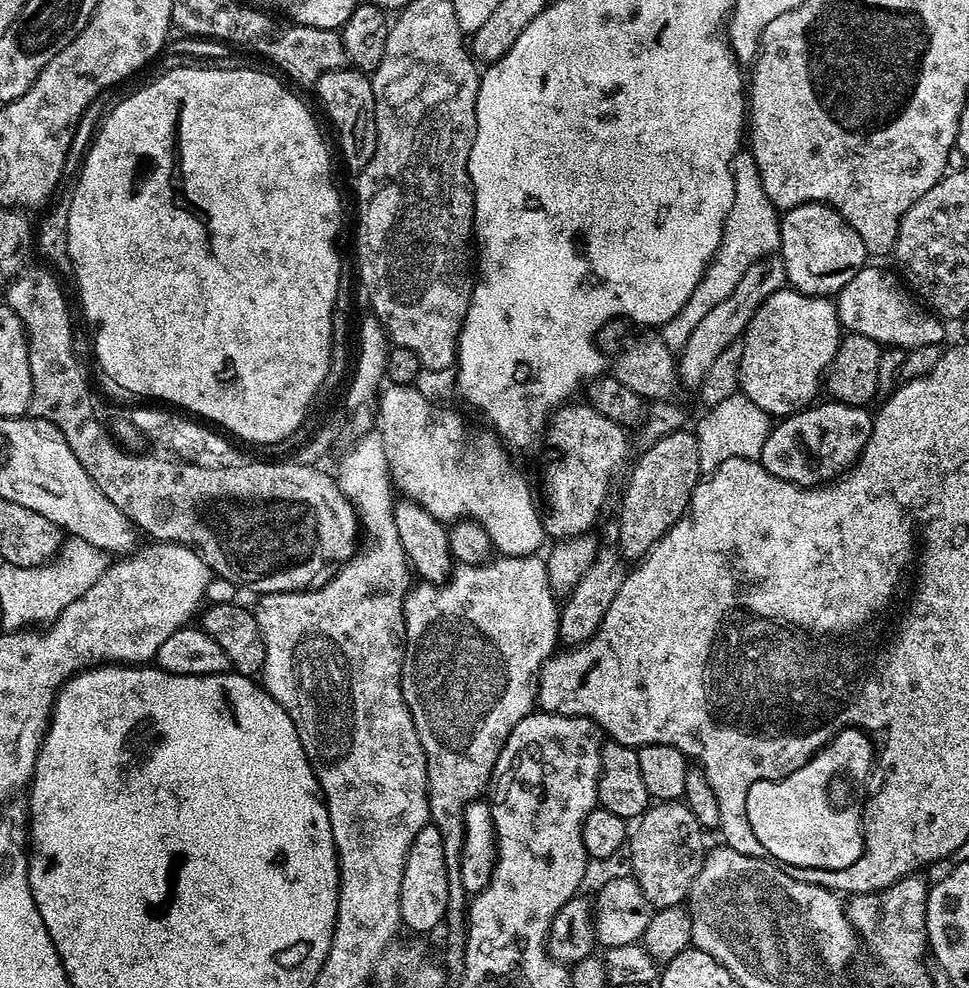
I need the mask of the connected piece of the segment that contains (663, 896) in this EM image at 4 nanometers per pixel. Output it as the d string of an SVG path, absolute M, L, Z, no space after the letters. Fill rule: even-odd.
M683 802L653 803L648 811L639 817L630 836L630 872L653 909L683 905L687 901L690 886L694 878L698 878L698 870L702 870L704 865L704 836L705 829L701 828L698 818L694 818L688 805Z

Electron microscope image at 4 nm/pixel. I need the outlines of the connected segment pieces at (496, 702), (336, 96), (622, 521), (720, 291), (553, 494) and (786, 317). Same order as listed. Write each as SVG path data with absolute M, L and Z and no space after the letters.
M539 555L534 556L501 556L489 559L482 564L461 564L448 577L445 584L417 583L404 598L404 661L400 671L400 689L402 698L414 718L422 750L426 754L428 771L428 819L442 834L442 850L446 854L446 874L456 872L456 864L462 866L462 846L464 845L464 811L468 804L481 799L492 783L492 771L498 762L498 754L504 748L506 738L522 718L533 711L536 704L536 686L540 668L548 657L558 648L560 635L560 608L557 597L548 581L548 565Z
M345 66L322 74L322 78L318 78L314 86L314 92L324 103L324 112L336 127L336 136L340 139L340 152L344 155L345 162L353 168L353 173L359 174L366 162L374 158L376 149L376 107L371 79L365 73Z
M680 429L670 435L663 436L660 440L653 441L637 460L622 498L618 518L618 542L616 542L621 556L630 562L643 559L649 549L660 541L684 516L692 492L696 489L701 478L698 442L693 431Z
M741 150L736 153L736 157L732 159L732 176L736 180L734 206L730 206L730 214L724 223L724 233L718 250L712 255L708 269L704 271L704 277L700 279L698 286L694 286L694 294L690 294L686 306L682 306L682 310L678 310L678 314L674 314L670 322L662 325L666 346L673 350L684 349L686 338L694 334L694 326L698 326L698 322L702 322L702 318L706 318L706 314L710 314L710 310L718 306L718 302L726 302L726 298L730 298L734 286L738 286L742 274L746 274L746 270L750 270L754 262L758 262L764 256L773 255L779 249L780 216L770 198L766 198L766 190L762 190L758 162L754 162L751 151Z
M569 402L556 409L552 414L552 419L548 421L547 428L544 429L544 435L542 437L542 444L545 444L548 449L545 450L544 456L548 461L544 464L544 504L539 509L540 521L544 527L545 537L549 541L555 542L558 540L569 540L575 536L586 536L593 531L592 527L600 520L600 515L604 512L604 507L608 504L608 495L612 492L612 476L616 476L620 472L620 467L628 460L628 436L629 433L618 422L614 422L610 418L606 418L597 408L592 407L587 402Z
M788 286L781 288L762 302L744 332L739 391L772 418L809 407L822 392L822 381L841 339L842 325L831 299L807 296Z

